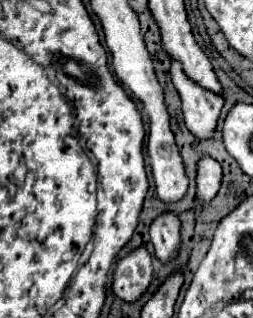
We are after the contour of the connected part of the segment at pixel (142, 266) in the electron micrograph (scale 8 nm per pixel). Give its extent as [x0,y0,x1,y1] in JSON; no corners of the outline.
[113,248,153,302]

